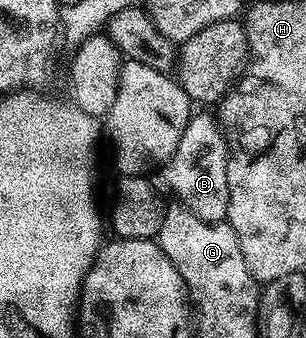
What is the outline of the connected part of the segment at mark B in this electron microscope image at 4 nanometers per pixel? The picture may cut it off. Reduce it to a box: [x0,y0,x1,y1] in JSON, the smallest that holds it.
[164,113,230,222]

